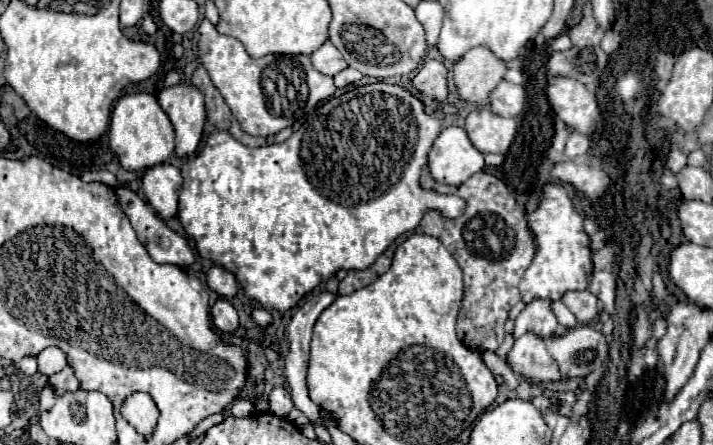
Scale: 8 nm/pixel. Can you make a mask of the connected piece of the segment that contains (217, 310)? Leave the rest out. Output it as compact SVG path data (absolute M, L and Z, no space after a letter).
M219 298L213 308L211 308L211 316L213 316L213 324L223 332L223 334L233 334L239 328L239 316L235 312L235 308L225 300Z

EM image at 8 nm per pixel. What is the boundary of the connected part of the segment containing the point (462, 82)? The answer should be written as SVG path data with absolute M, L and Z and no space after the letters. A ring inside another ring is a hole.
M475 46L453 66L459 96L473 104L489 104L489 92L503 80L507 64L485 46Z

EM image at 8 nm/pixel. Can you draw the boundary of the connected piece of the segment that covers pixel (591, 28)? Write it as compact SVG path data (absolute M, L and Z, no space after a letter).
M587 2L583 6L583 18L575 28L571 28L569 38L571 38L573 46L577 46L577 48L591 48L591 46L599 46L603 36L605 36L605 30L597 24L591 2Z

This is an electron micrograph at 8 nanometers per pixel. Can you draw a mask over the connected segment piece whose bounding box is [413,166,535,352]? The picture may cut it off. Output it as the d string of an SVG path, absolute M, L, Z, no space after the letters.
M423 166L421 186L465 200L465 212L459 218L449 220L441 212L429 210L413 232L439 238L463 270L465 296L457 318L457 338L475 352L497 350L505 340L503 326L509 310L521 300L517 284L535 254L535 240L529 230L525 208L517 204L515 193L506 182L489 172L477 172L467 182L451 186L435 182L429 166Z

